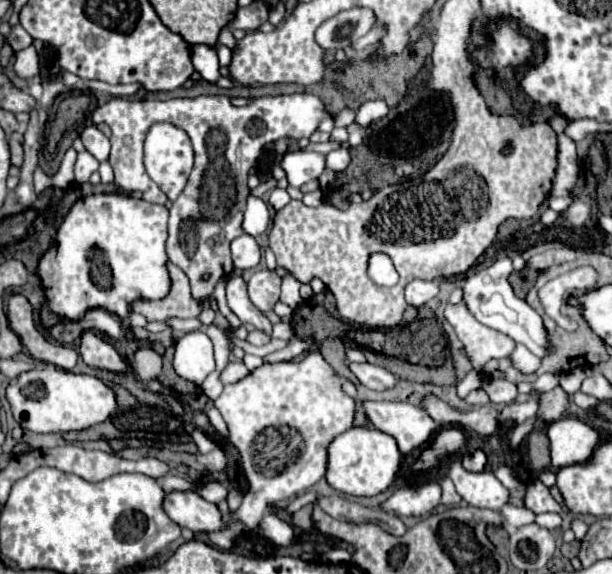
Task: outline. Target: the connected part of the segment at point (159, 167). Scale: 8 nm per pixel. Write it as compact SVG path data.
M167 123L153 125L147 135L149 137L145 139L145 169L147 169L149 177L161 187L161 191L169 199L177 199L177 195L183 191L187 177L191 173L191 167L193 167L193 149L191 149L189 137L181 129L167 125Z

